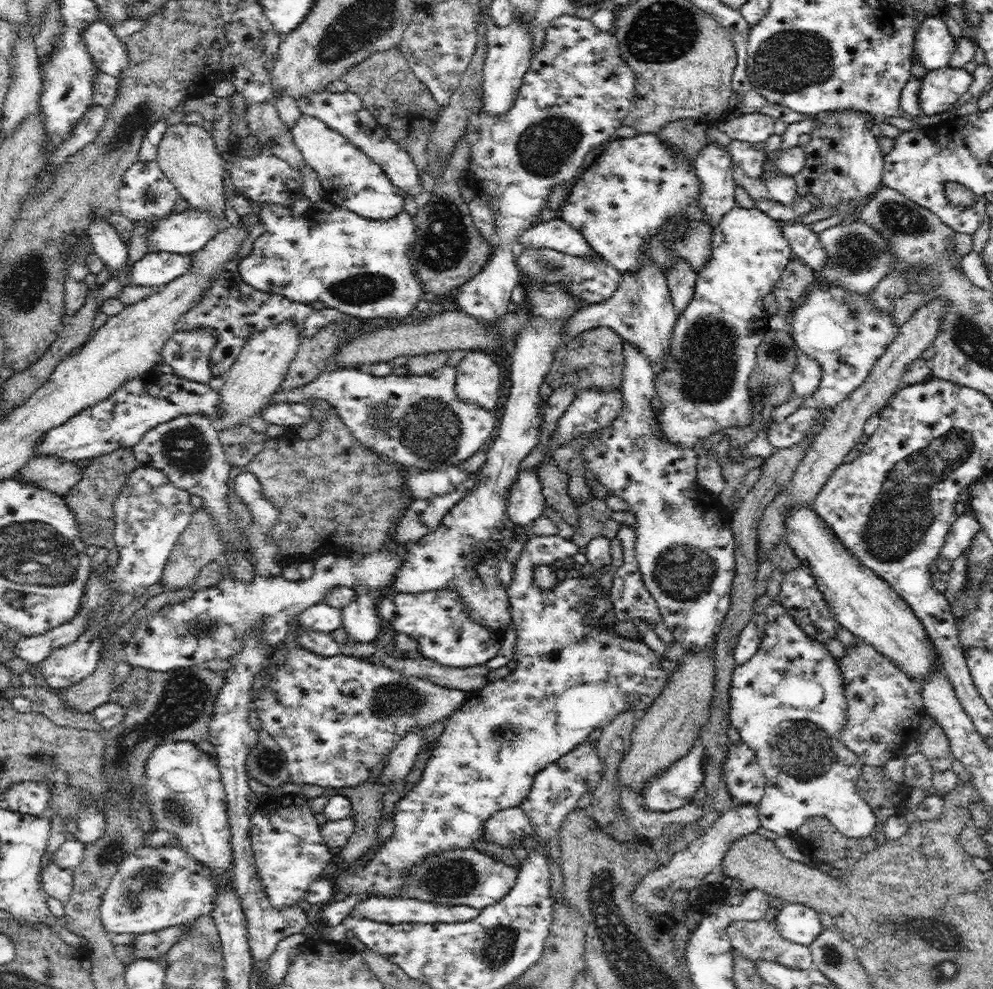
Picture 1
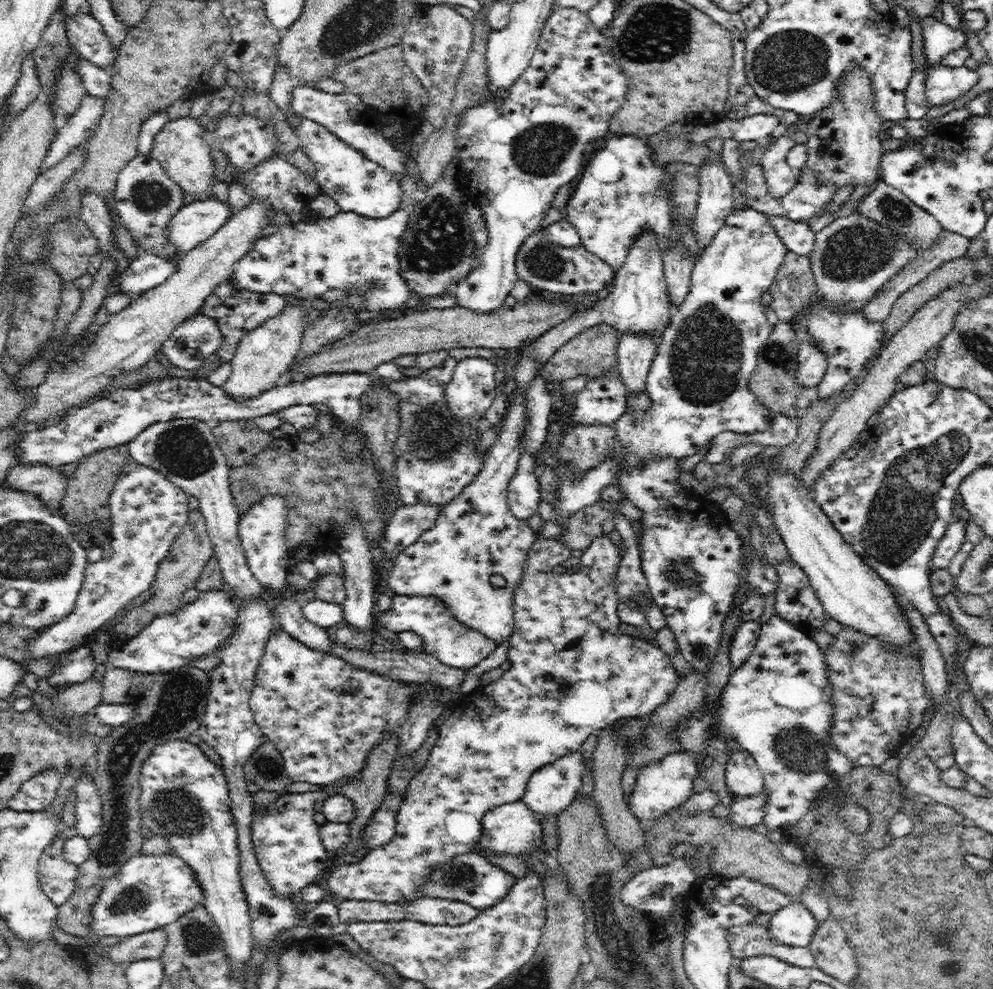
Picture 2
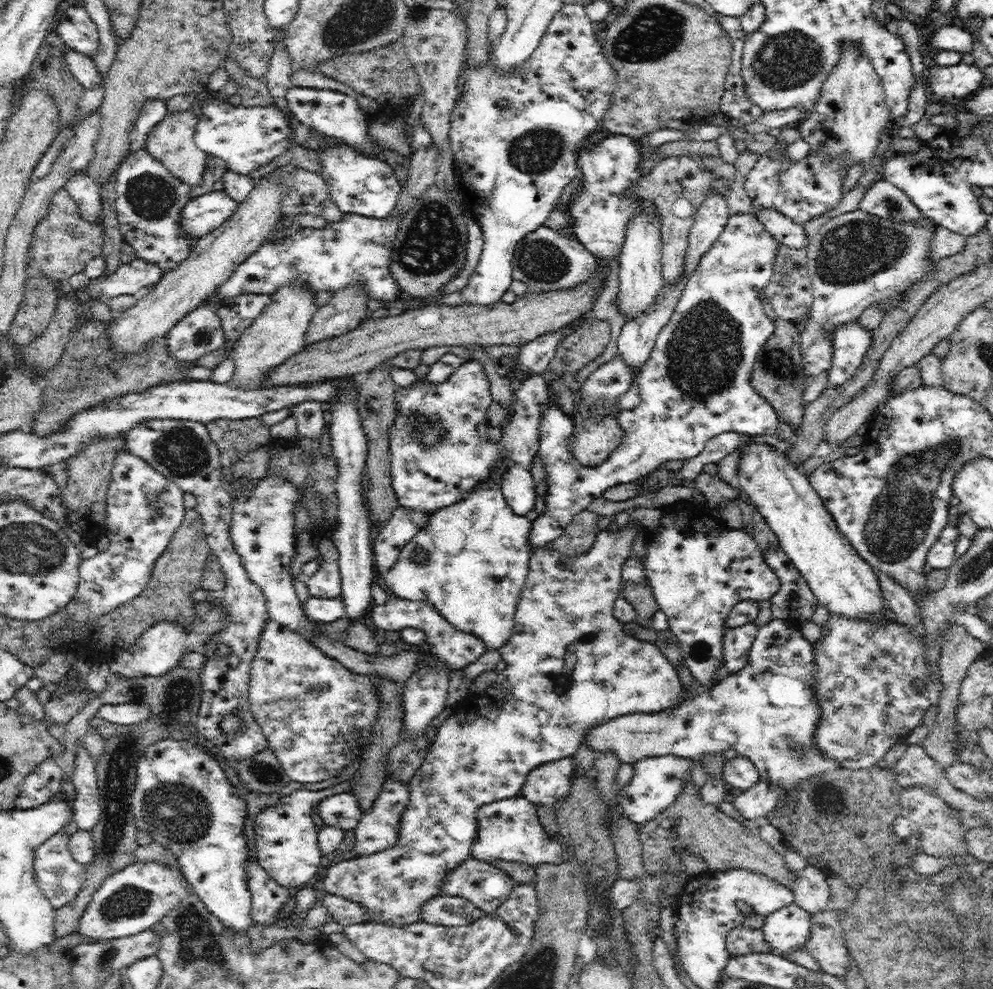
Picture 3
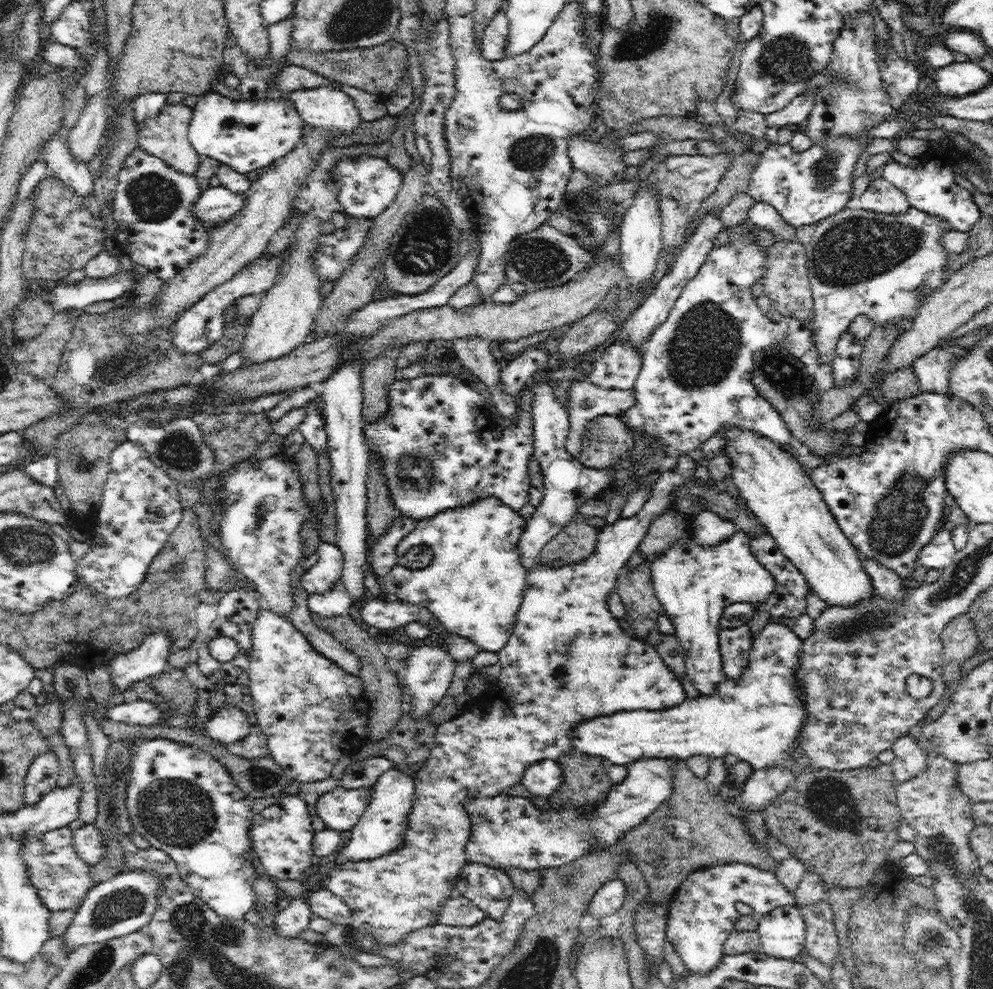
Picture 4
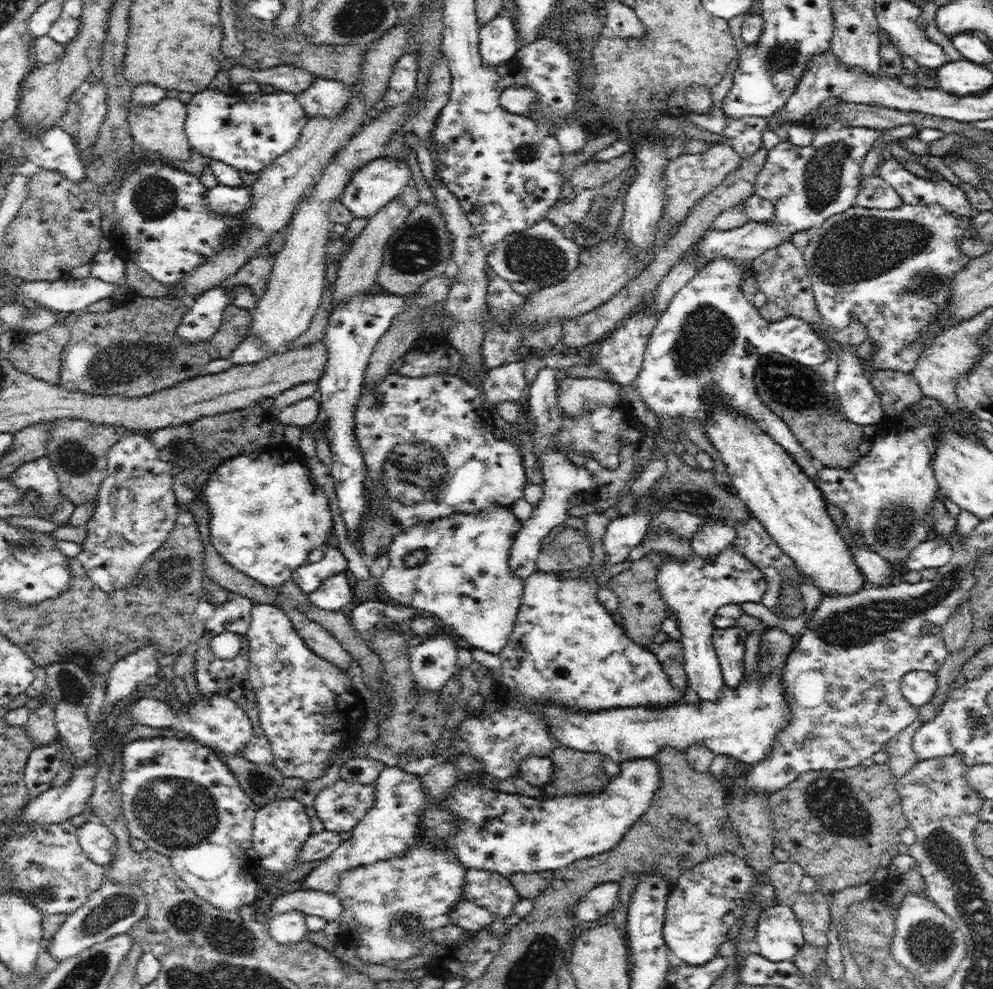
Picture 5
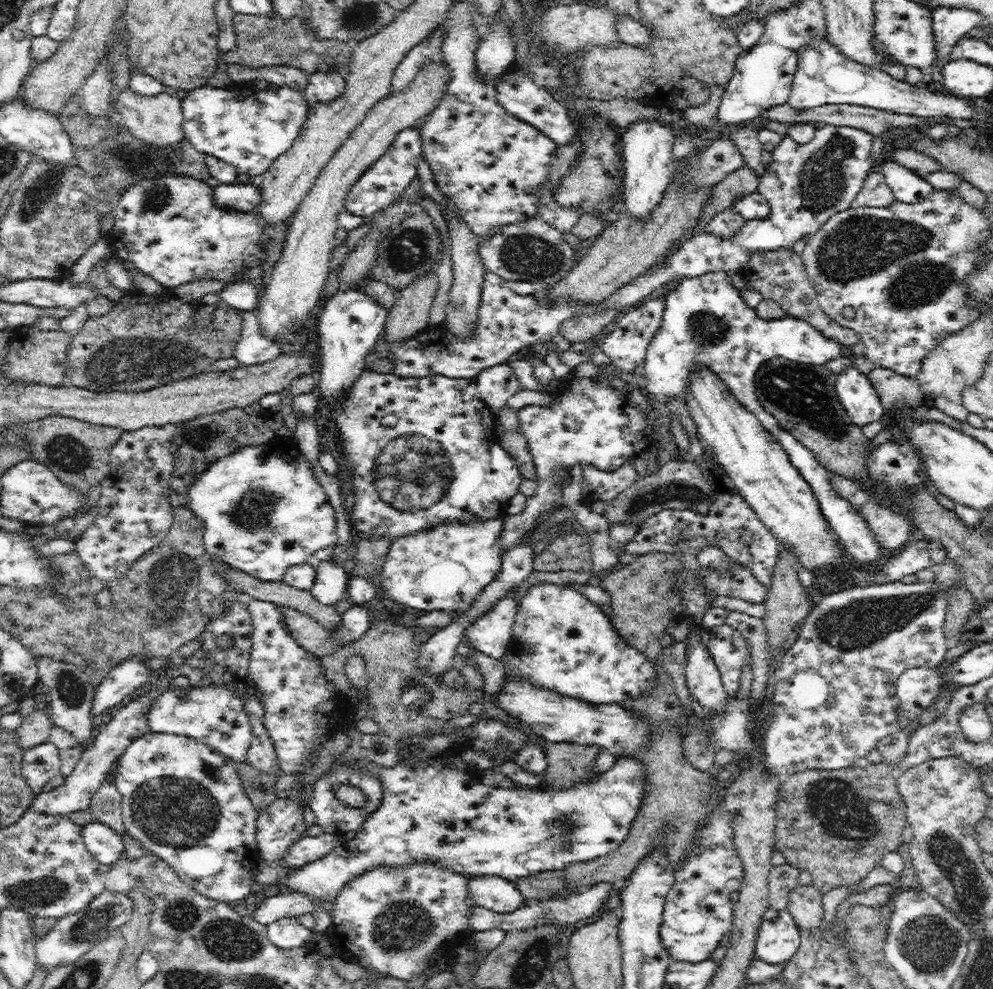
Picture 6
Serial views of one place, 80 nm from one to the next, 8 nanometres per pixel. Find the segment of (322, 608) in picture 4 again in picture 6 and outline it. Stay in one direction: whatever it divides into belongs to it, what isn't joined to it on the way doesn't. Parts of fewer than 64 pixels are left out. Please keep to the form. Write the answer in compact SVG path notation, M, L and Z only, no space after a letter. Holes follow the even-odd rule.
M336 560L311 562L317 568L314 586L310 590L316 600L322 605L334 607L346 599L351 575L347 574Z

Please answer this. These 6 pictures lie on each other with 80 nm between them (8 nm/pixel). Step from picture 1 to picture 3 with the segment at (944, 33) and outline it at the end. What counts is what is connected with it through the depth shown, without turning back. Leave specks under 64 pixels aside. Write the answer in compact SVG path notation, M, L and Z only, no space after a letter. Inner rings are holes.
M958 23L943 25L933 32L931 44L937 50L948 50L964 53L972 52L973 42L977 35L973 30Z

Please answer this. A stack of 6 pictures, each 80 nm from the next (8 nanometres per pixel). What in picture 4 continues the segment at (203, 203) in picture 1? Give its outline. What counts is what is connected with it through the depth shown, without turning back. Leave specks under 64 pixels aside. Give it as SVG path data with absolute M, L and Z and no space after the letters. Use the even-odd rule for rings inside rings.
M182 103L166 104L166 106L162 108L162 112L158 112L158 116L148 118L148 120L144 120L142 126L137 126L138 148L145 150L148 154L153 154L154 156L161 158L170 168L178 170L182 174L189 174L190 176L196 177L196 172L198 172L201 159L188 138L188 126L190 126L190 120L192 120L192 109L190 107Z

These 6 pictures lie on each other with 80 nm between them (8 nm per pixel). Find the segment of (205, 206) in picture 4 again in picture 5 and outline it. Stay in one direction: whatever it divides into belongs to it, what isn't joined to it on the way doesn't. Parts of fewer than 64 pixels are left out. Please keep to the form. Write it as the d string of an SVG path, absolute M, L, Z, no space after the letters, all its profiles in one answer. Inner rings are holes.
M218 183L206 193L207 207L216 214L239 215L250 208L251 189L248 186L226 186Z

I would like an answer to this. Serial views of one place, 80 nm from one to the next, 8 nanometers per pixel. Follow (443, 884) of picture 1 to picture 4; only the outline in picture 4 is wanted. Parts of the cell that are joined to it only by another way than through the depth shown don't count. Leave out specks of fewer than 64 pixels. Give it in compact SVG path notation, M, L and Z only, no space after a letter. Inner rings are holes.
M466 863L454 883L456 894L471 900L478 909L497 922L502 922L515 891L512 879L500 867Z

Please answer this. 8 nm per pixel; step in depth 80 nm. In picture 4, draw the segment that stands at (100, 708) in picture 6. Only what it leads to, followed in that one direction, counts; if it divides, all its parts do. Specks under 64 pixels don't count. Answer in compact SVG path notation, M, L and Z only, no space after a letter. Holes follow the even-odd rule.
M166 633L147 634L140 646L126 654L119 654L109 664L112 684L122 692L130 693L133 682L147 681L155 674L167 670L167 658L175 649Z

